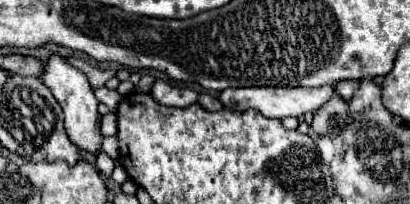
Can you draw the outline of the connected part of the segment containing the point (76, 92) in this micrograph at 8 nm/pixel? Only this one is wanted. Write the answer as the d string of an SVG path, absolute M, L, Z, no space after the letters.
M51 55L49 61L45 63L45 75L41 79L43 79L43 83L47 83L47 87L51 87L51 93L55 95L55 99L59 101L59 105L65 111L65 129L67 129L71 143L75 143L75 147L79 147L81 151L97 155L101 151L101 141L103 141L103 135L101 135L99 123L97 123L99 101L95 99L87 77L79 69L71 67L59 55Z

